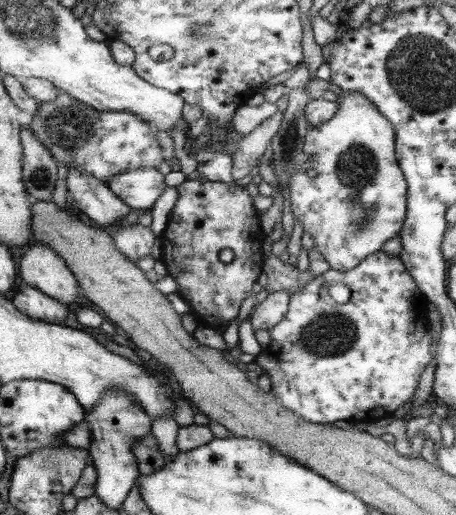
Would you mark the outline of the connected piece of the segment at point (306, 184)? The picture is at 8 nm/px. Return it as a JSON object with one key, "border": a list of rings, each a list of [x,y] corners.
{"border":[[[343,90],[333,118],[308,130],[303,152],[312,154],[312,157],[292,169],[289,182],[289,202],[292,202],[290,208],[294,220],[312,236],[314,250],[323,256],[331,269],[339,272],[353,270],[369,255],[381,252],[387,239],[397,236],[404,228],[407,218],[408,181],[396,157],[395,127],[363,94]]]}

